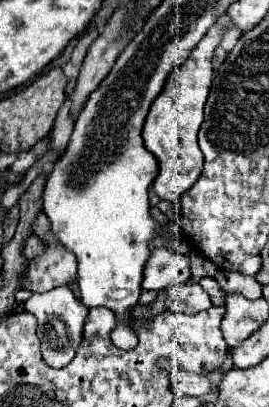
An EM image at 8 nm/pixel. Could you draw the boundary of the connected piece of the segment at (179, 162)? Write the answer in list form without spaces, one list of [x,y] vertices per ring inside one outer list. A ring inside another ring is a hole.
[[[216,22],[206,36],[196,44],[196,48],[190,52],[186,60],[168,76],[160,96],[152,102],[150,112],[146,116],[144,124],[144,146],[156,156],[158,160],[158,176],[152,184],[154,192],[162,198],[172,202],[174,206],[180,204],[180,196],[192,188],[202,174],[202,150],[198,146],[198,128],[204,118],[204,104],[210,92],[212,84],[212,54],[216,46],[222,42],[222,36],[226,32],[226,24]]]

